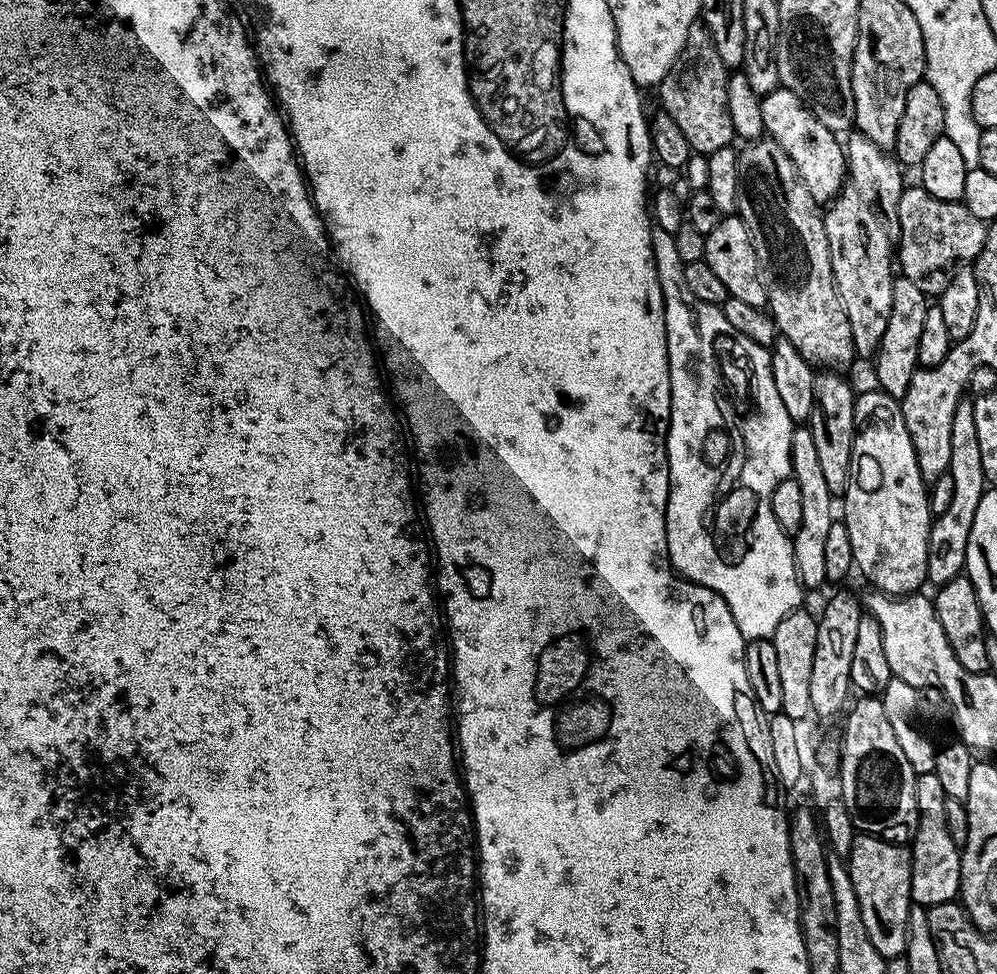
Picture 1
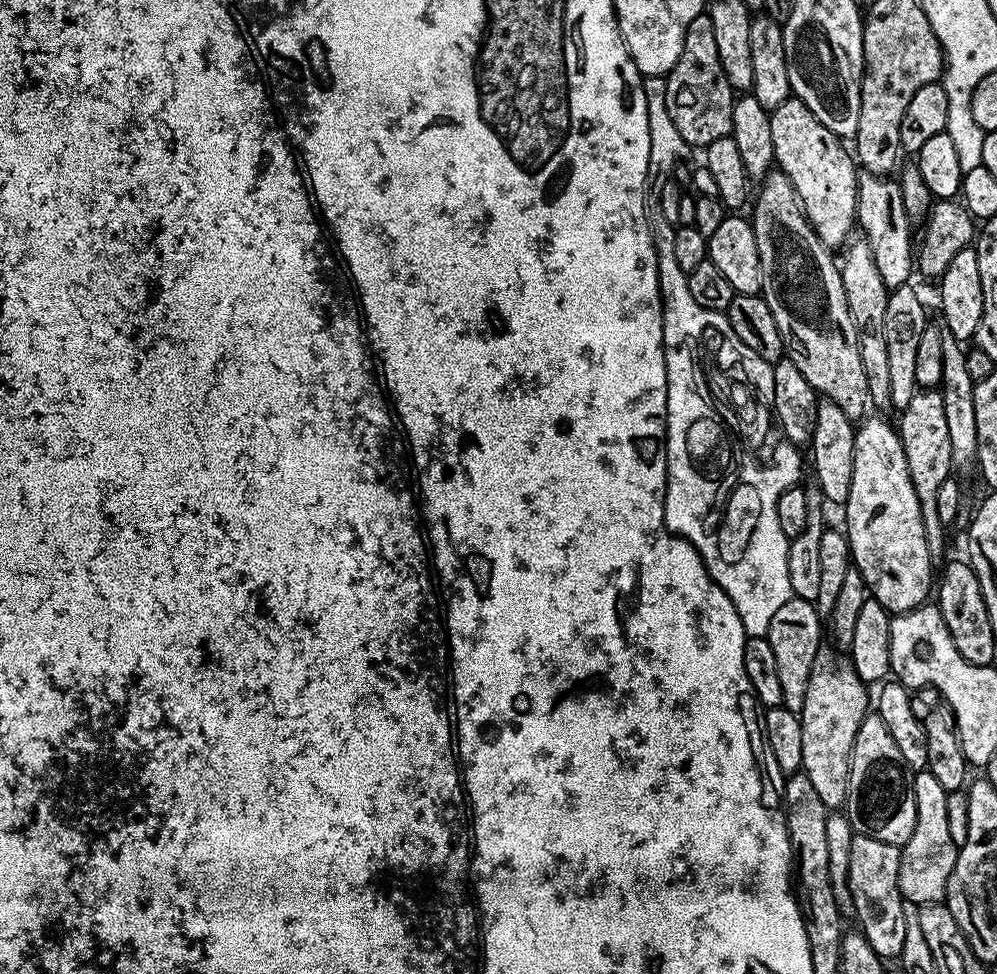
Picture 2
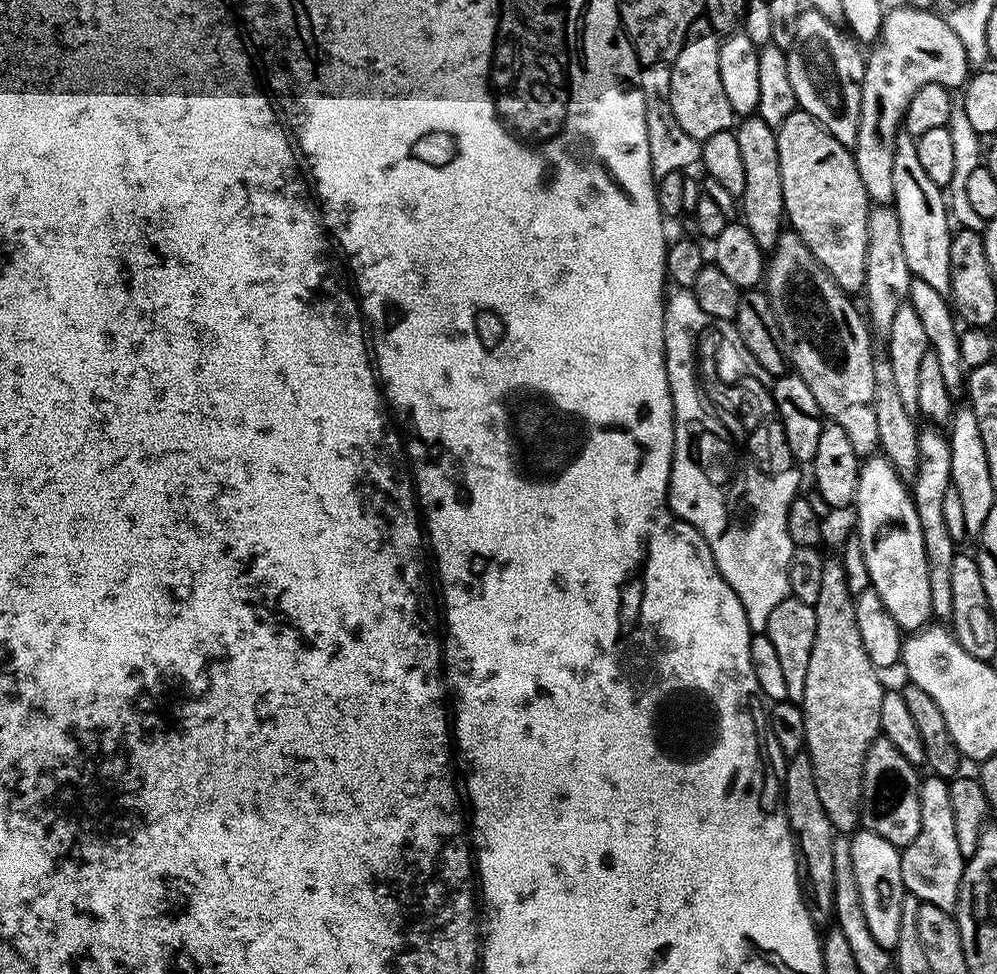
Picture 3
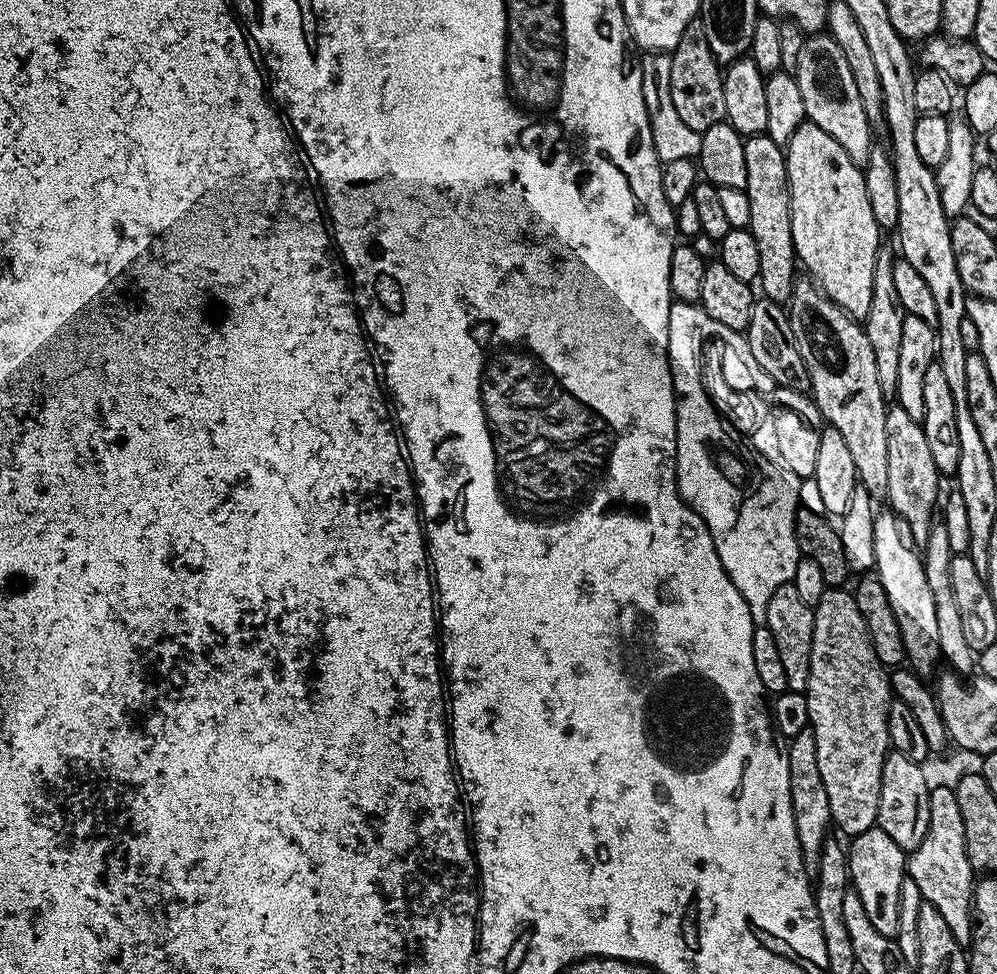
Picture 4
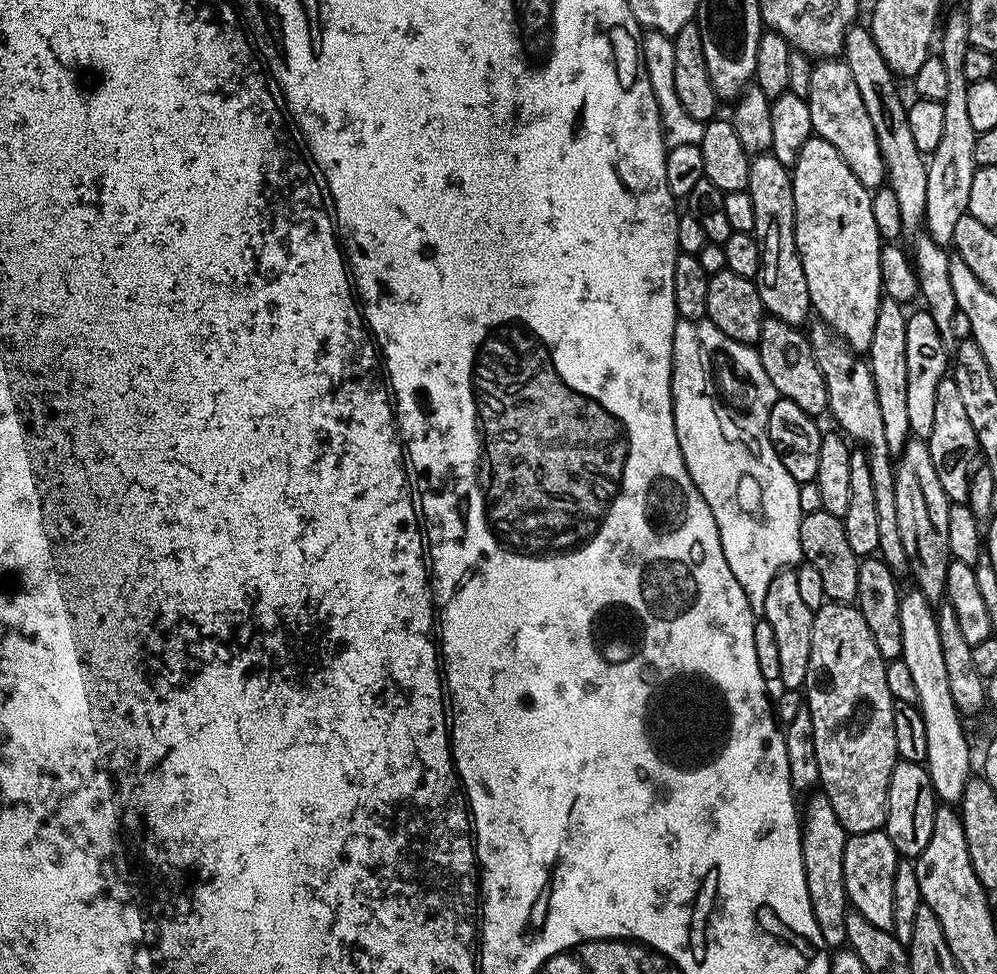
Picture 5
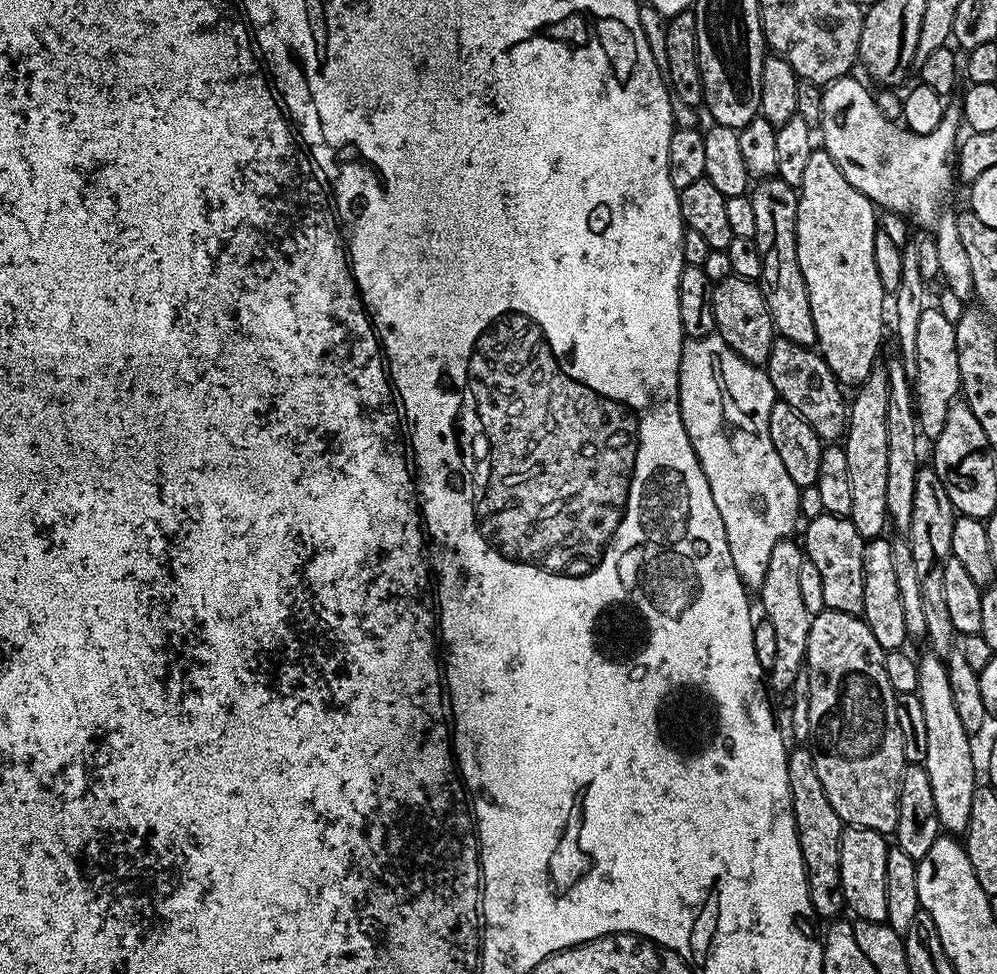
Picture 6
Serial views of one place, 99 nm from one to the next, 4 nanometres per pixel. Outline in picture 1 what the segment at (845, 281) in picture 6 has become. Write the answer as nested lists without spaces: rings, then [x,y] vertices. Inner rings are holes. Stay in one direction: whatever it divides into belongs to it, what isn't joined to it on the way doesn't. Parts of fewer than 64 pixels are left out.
[[[783,86],[766,94],[760,101],[762,122],[765,133],[786,150],[790,162],[798,170],[806,190],[817,202],[828,202],[839,196],[840,189],[846,184],[846,165],[844,163],[844,145],[841,137],[830,131],[805,106],[804,100],[794,94],[794,90]]]

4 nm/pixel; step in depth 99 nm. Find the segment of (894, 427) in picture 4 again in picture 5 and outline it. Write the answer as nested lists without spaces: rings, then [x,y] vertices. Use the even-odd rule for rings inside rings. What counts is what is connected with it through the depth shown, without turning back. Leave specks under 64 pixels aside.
[[[909,439],[895,463],[895,497],[897,499],[898,532],[906,549],[909,575],[913,576],[917,591],[933,604],[945,599],[946,570],[951,560],[949,506],[951,504],[938,472],[930,457],[927,441]]]

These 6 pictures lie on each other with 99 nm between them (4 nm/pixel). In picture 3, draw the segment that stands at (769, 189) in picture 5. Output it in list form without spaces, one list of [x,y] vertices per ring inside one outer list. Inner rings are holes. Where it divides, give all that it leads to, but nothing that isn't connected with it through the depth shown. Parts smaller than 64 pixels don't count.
[[[755,115],[741,119],[735,125],[734,131],[742,154],[742,167],[746,169],[746,190],[738,198],[739,207],[740,204],[744,207],[742,222],[748,227],[750,234],[754,234],[758,246],[770,250],[778,242],[786,224],[776,129],[766,126],[766,122],[762,122],[762,118]]]

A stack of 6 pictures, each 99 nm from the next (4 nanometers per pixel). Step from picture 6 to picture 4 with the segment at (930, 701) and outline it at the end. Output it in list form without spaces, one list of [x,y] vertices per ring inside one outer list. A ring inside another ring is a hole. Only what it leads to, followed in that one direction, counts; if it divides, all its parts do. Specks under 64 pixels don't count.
[[[891,510],[877,511],[874,522],[874,558],[874,575],[886,589],[886,598],[890,598],[890,610],[894,610],[894,618],[898,618],[898,630],[902,630],[902,646],[907,663],[919,676],[931,677],[932,667],[936,663],[939,665],[942,660],[938,646],[934,594],[926,582],[921,553],[906,535],[905,525],[899,516]]]

